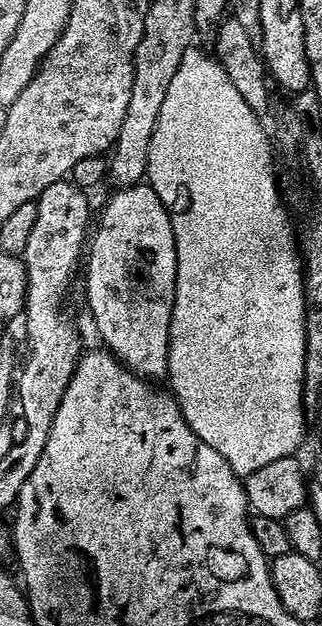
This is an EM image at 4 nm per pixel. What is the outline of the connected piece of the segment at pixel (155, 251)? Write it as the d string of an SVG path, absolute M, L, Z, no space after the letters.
M148 183L127 185L116 192L101 218L96 218L87 245L85 301L98 335L105 340L104 348L138 377L164 378L169 371L169 328L177 274L171 219Z

